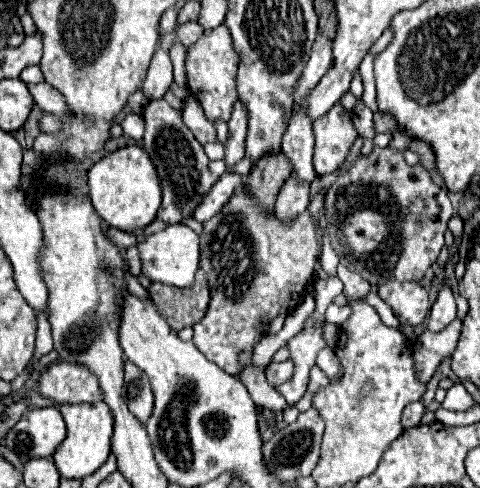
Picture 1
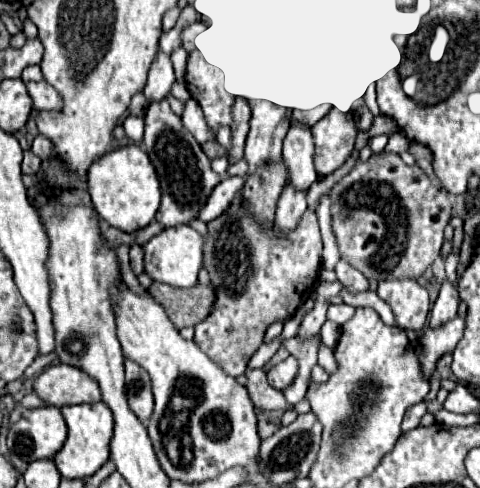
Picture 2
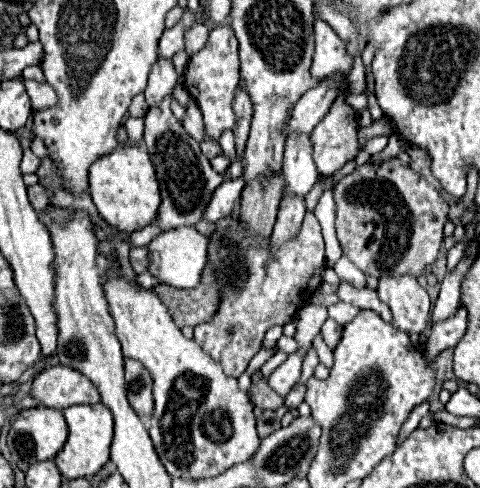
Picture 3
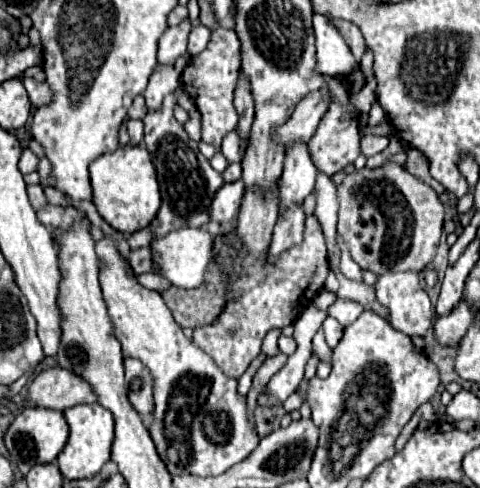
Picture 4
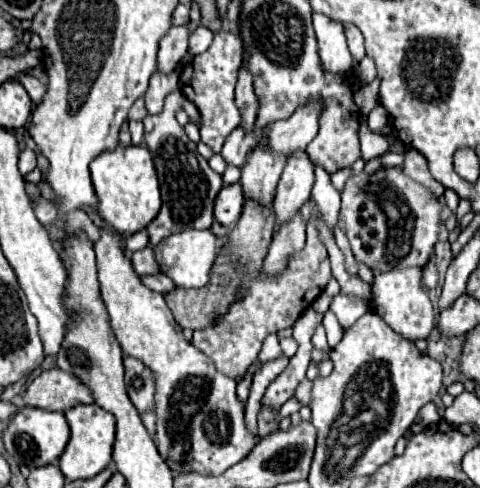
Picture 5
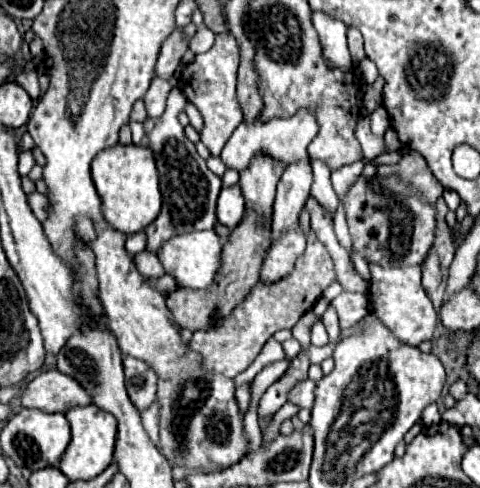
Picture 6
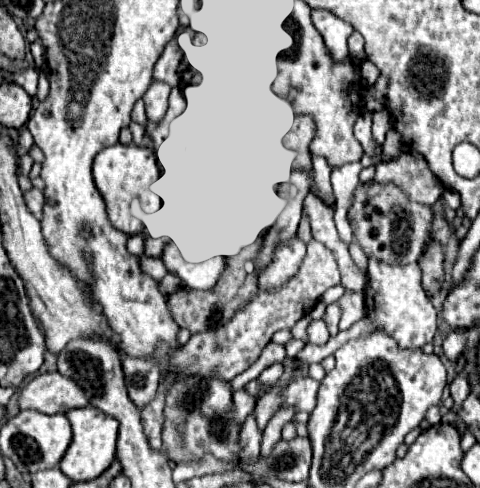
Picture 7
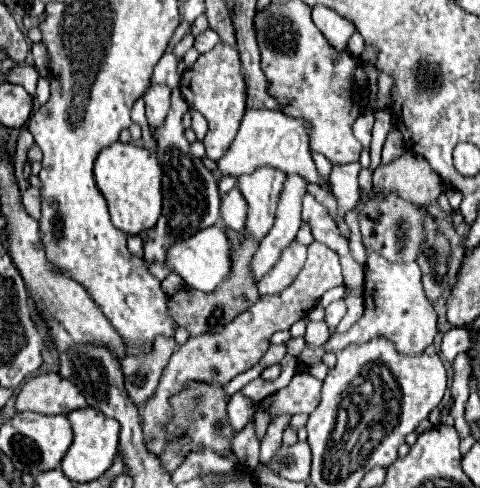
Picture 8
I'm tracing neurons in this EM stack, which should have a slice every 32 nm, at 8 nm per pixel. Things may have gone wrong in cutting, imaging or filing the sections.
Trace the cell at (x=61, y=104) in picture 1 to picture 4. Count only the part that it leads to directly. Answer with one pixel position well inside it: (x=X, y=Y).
(x=40, y=94)

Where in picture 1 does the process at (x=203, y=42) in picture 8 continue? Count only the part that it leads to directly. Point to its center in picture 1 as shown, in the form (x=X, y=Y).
(x=189, y=35)

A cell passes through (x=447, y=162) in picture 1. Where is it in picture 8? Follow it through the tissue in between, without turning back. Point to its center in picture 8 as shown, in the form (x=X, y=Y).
(x=444, y=93)

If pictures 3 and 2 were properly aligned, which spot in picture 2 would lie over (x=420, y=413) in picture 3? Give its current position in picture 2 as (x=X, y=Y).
(x=420, y=413)

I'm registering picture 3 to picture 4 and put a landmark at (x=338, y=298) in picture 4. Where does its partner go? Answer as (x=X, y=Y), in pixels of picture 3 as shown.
(x=338, y=298)

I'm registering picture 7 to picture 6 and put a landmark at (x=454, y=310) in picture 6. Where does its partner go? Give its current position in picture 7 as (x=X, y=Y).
(x=454, y=310)

